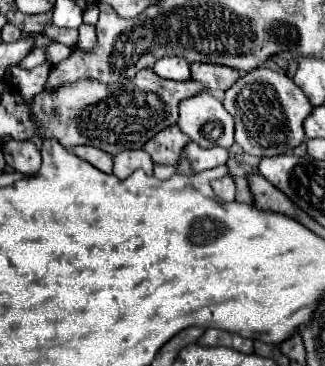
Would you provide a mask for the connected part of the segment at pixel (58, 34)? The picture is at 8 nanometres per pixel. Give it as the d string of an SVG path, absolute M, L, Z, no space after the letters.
M54 23L52 25L44 25L44 31L42 31L46 37L50 37L52 41L58 41L58 43L64 43L68 47L74 47L76 41L78 41L78 29L66 29L66 27L56 27Z

